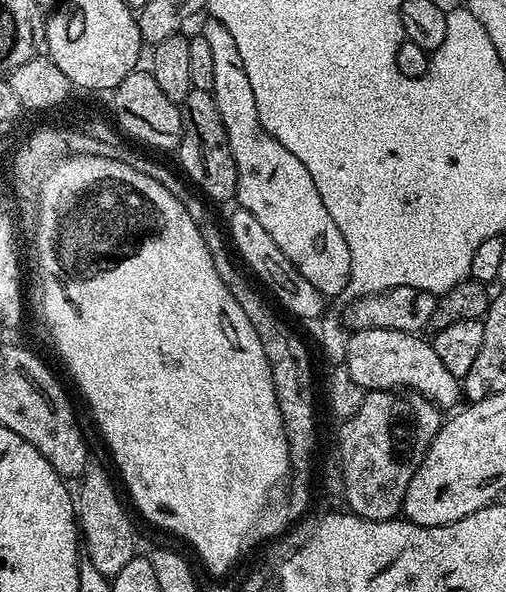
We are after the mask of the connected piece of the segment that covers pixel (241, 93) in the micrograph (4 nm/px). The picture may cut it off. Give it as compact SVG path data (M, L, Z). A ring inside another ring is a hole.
M205 21L202 36L210 43L214 58L214 83L210 92L225 125L236 164L235 204L250 211L250 215L262 223L270 239L282 247L282 255L314 283L319 293L328 299L343 294L350 275L350 247L346 247L342 231L338 231L334 219L330 219L330 211L326 211L322 203L322 195L318 195L310 171L306 171L304 164L262 127L254 103L254 90L250 88L250 79L246 79L246 67L242 67L242 55L238 55L230 31L226 31L220 21Z

